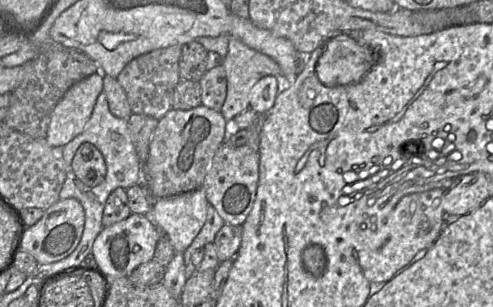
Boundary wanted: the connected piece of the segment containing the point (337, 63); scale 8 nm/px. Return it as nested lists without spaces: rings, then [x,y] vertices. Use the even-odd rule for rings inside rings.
[[[338,33],[328,40],[316,65],[317,77],[324,85],[358,82],[374,65],[373,49],[352,38],[350,34]]]

